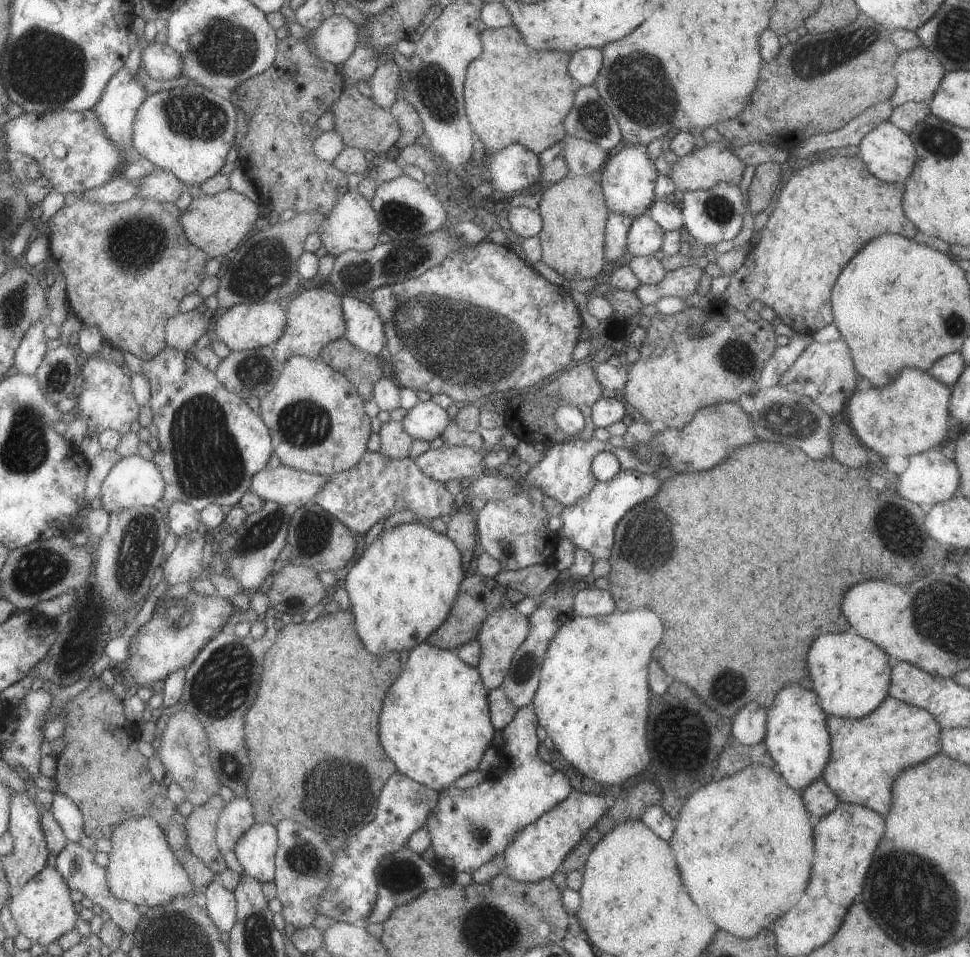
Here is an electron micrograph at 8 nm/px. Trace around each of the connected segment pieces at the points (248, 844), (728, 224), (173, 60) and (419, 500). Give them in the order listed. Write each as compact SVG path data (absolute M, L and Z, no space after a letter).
M254 823L233 846L244 873L259 883L273 881L276 848L276 828L268 823Z
M721 181L707 190L683 192L680 207L683 228L699 242L709 246L716 245L721 240L732 240L743 226L742 216L745 203L747 204L745 184L734 185Z
M149 44L140 51L139 68L151 79L157 81L172 80L181 75L183 62L175 50L167 44Z
M368 450L355 466L328 477L312 502L342 522L353 534L361 536L377 520L386 519L400 510L409 510L416 516L415 522L428 526L433 519L447 521L453 513L468 509L466 499L455 498L444 483L425 476L411 457L392 459L379 451Z

